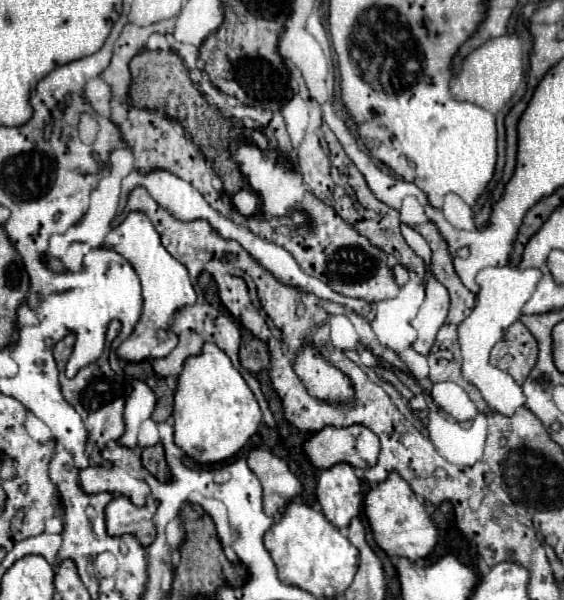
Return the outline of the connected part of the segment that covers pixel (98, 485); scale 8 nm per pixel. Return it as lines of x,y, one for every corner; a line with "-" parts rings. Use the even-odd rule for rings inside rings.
134,455
132,461
118,461
108,469
102,467
88,467
80,473
80,483
86,493
116,493
130,497
134,505
142,507
150,495
148,483
142,479
142,475
136,477
134,467
138,465
138,455

